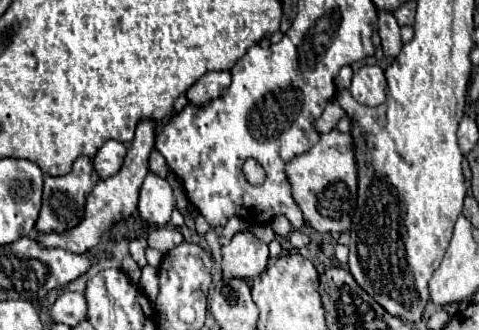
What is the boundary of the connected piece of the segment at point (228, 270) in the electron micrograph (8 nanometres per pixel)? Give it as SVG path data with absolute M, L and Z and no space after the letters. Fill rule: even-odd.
M251 232L235 234L231 242L221 248L221 254L221 270L225 278L255 278L265 270L269 260L267 244Z

